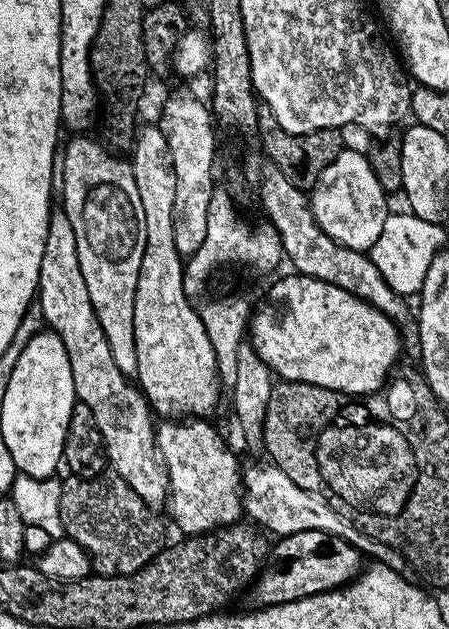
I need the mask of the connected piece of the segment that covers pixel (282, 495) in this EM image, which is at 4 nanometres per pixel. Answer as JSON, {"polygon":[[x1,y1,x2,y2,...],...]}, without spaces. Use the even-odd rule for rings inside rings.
{"polygon":[[266,463,261,467,245,467,242,472,241,485,244,514,266,532,271,531,277,537,309,531,325,532,331,536,339,536,340,539,347,541,374,562,383,563,389,569,394,569,401,574,408,572,408,563,397,550,389,545,383,545,376,539,367,537,341,515,335,513,328,502,312,491,303,490,301,486,295,485,281,469,272,463]]}

